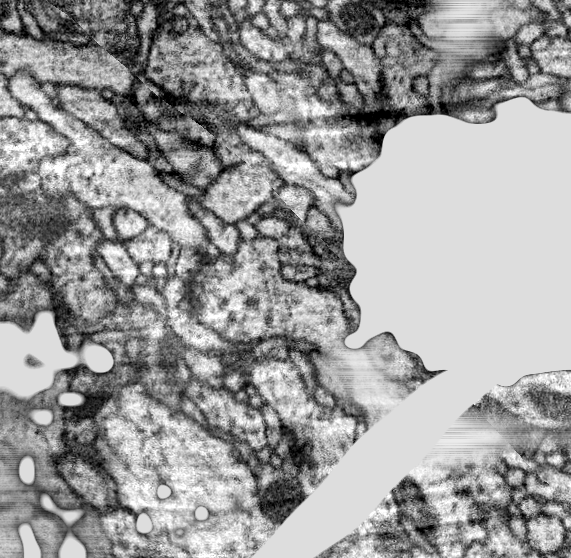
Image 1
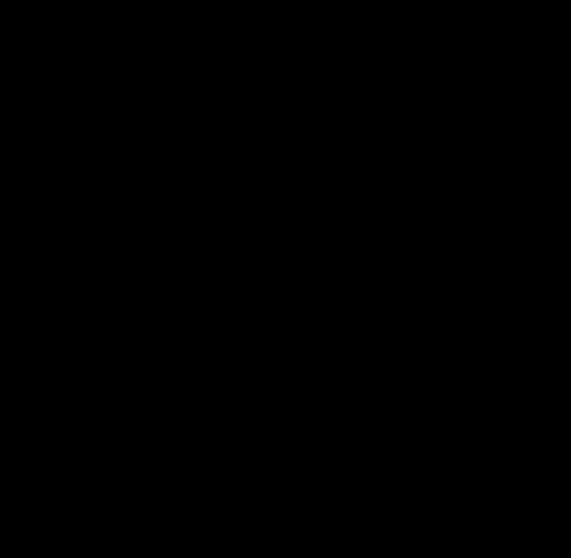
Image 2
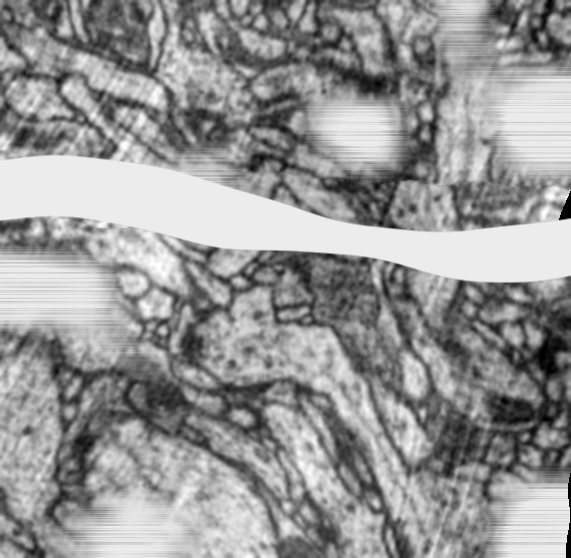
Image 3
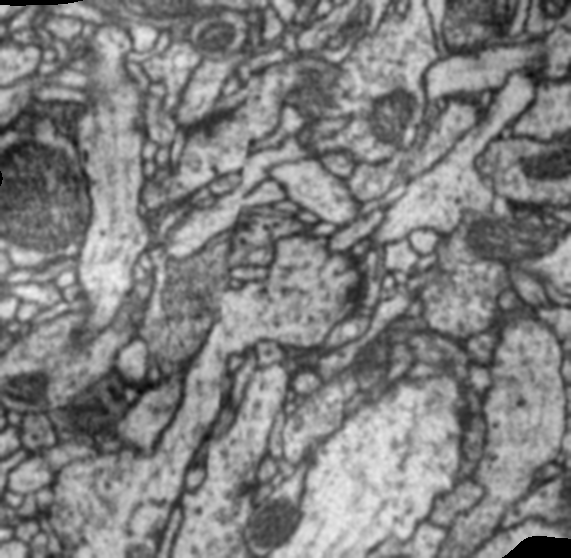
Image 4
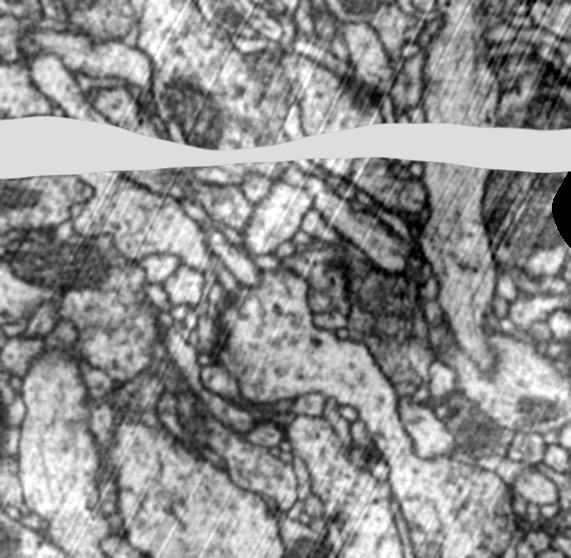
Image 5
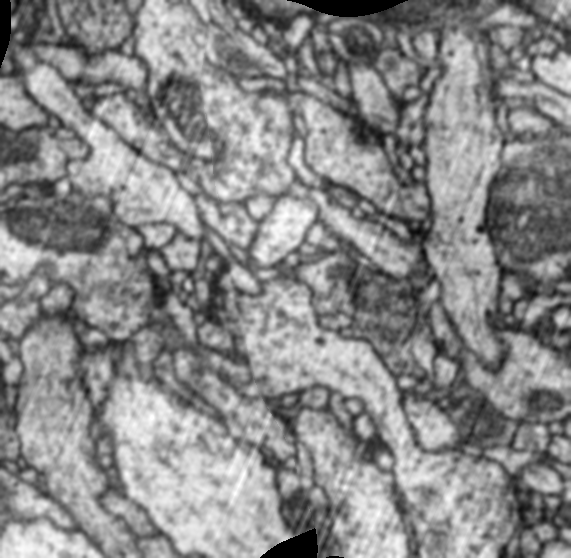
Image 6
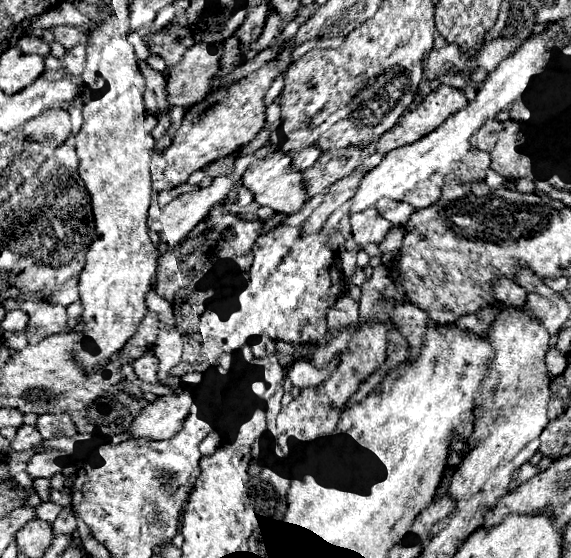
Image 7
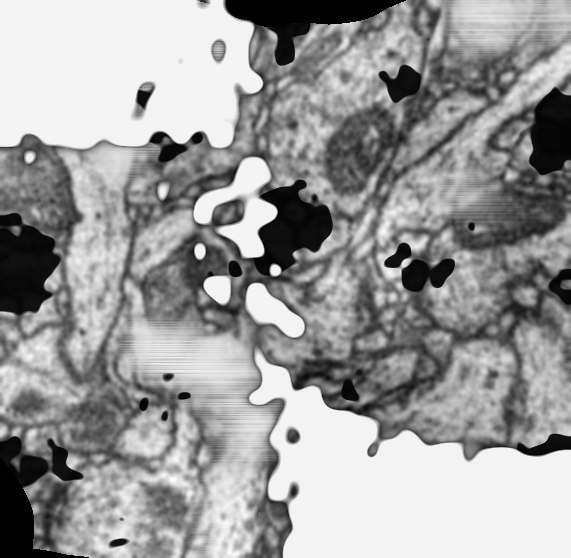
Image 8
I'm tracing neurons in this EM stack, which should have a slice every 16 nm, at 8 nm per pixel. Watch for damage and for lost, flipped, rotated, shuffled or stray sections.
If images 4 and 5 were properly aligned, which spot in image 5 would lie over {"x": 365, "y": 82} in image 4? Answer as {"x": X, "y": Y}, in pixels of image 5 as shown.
{"x": 217, "y": 73}

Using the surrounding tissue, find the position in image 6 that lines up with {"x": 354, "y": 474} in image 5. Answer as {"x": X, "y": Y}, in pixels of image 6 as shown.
{"x": 358, "y": 466}

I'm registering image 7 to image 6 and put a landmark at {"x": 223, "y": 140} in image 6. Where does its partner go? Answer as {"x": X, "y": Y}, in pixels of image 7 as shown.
{"x": 355, "y": 91}

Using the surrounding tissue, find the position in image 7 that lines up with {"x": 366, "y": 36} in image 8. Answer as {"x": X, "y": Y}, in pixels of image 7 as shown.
{"x": 390, "y": 3}

